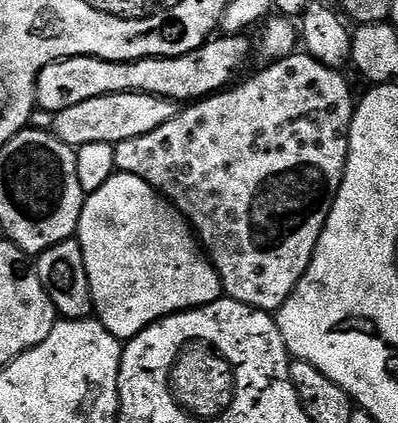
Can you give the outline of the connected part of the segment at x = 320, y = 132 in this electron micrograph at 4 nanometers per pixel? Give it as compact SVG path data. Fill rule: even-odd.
M305 53L288 55L285 59L266 65L263 71L256 72L242 84L239 82L229 89L219 91L217 95L183 106L178 115L172 117L172 121L160 125L160 129L152 129L152 133L144 133L144 137L128 137L128 141L113 144L117 170L123 175L140 177L177 207L178 212L190 224L210 262L218 270L223 292L231 299L255 307L257 311L277 313L284 301L288 301L312 261L314 250L320 241L320 233L328 221L334 198L342 184L346 172L346 158L350 152L350 126L356 106L356 95L350 92L350 83L342 74L341 70L324 65Z

